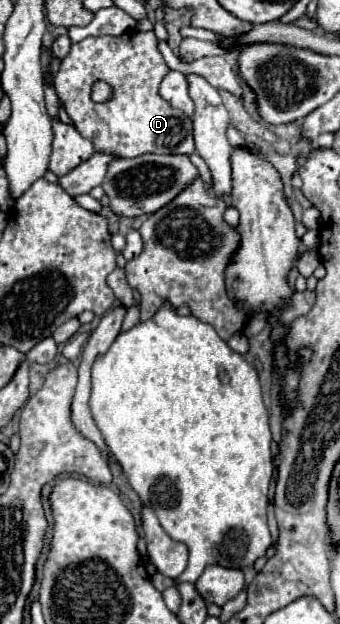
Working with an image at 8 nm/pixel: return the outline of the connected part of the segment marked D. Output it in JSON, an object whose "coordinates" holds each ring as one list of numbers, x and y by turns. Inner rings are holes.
{"coordinates":[[131,31,119,37,101,35,71,45,53,85,67,115,73,119,75,129,93,141,95,151,123,159,133,159,145,153,191,155,195,153,191,119,183,111,173,109,157,91,167,69,169,67,157,49,157,37,153,31],[95,79,103,79,115,89,111,101,91,101,89,95]]}

